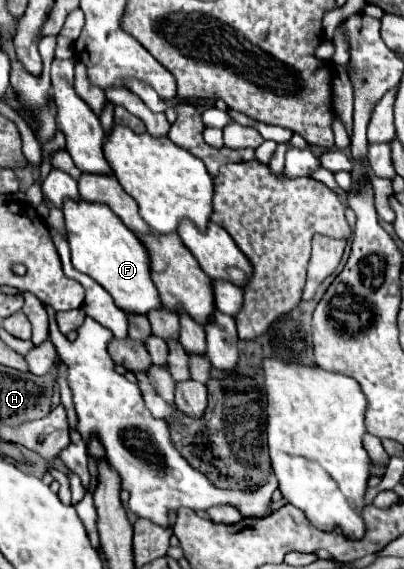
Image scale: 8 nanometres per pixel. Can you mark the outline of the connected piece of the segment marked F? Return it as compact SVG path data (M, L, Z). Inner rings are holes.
M64 200L62 204L66 238L70 238L72 264L78 272L94 278L124 312L148 314L148 310L160 306L158 290L150 278L148 252L124 222L102 204L90 204L86 200Z

